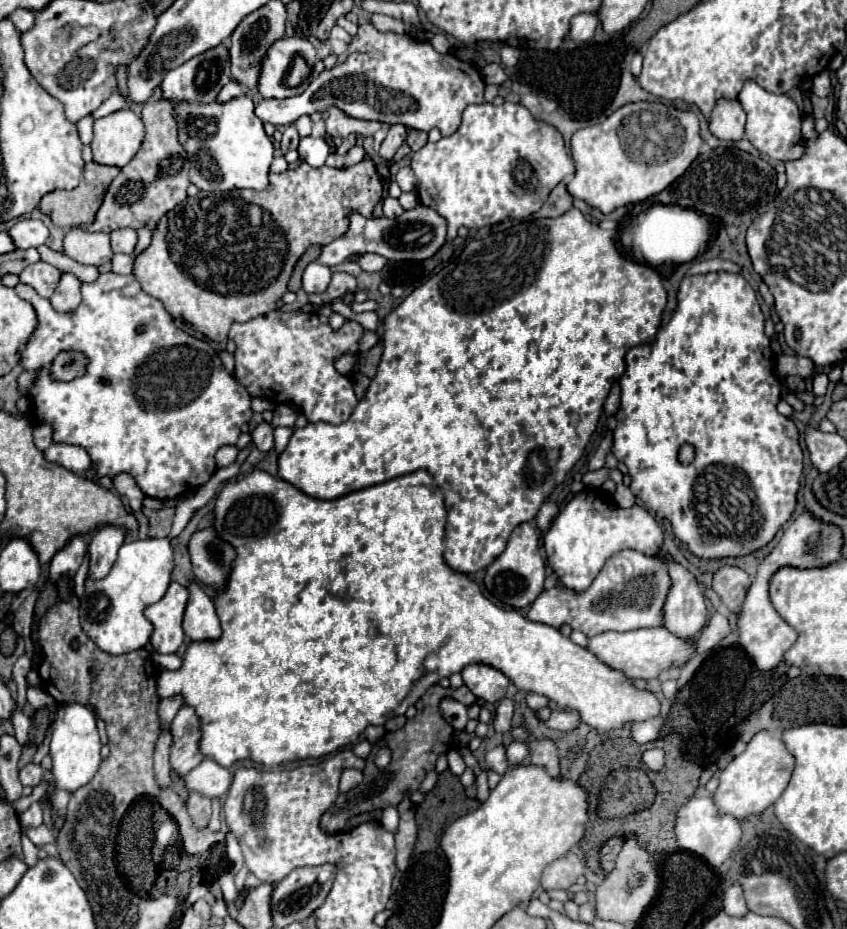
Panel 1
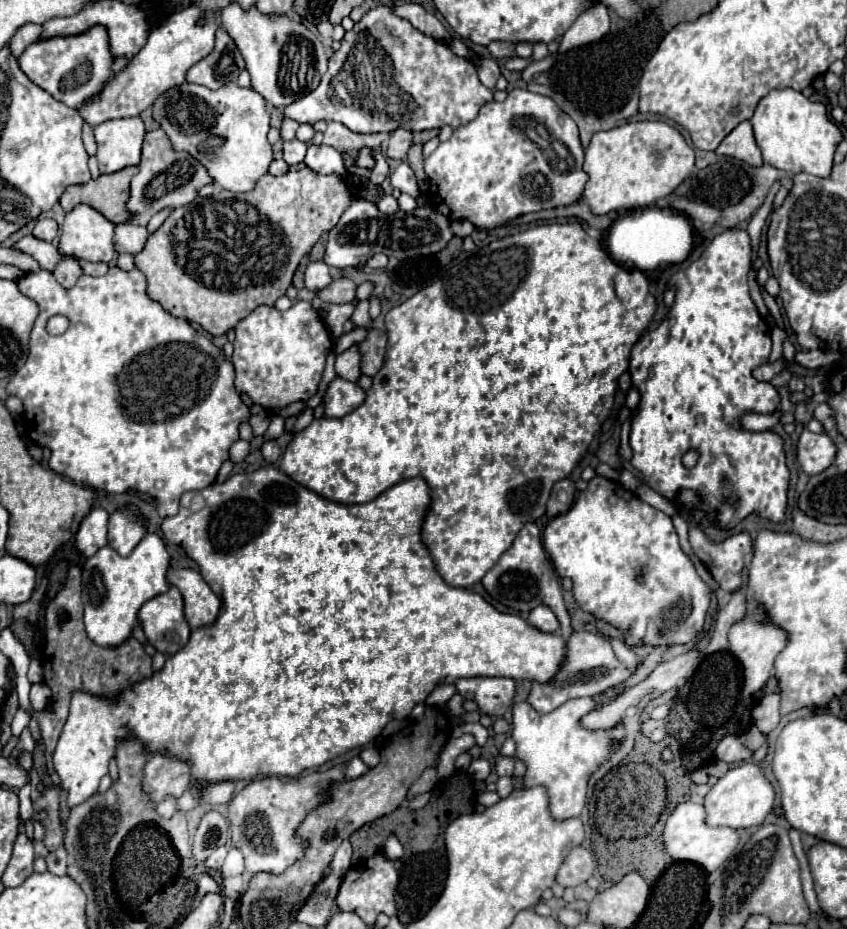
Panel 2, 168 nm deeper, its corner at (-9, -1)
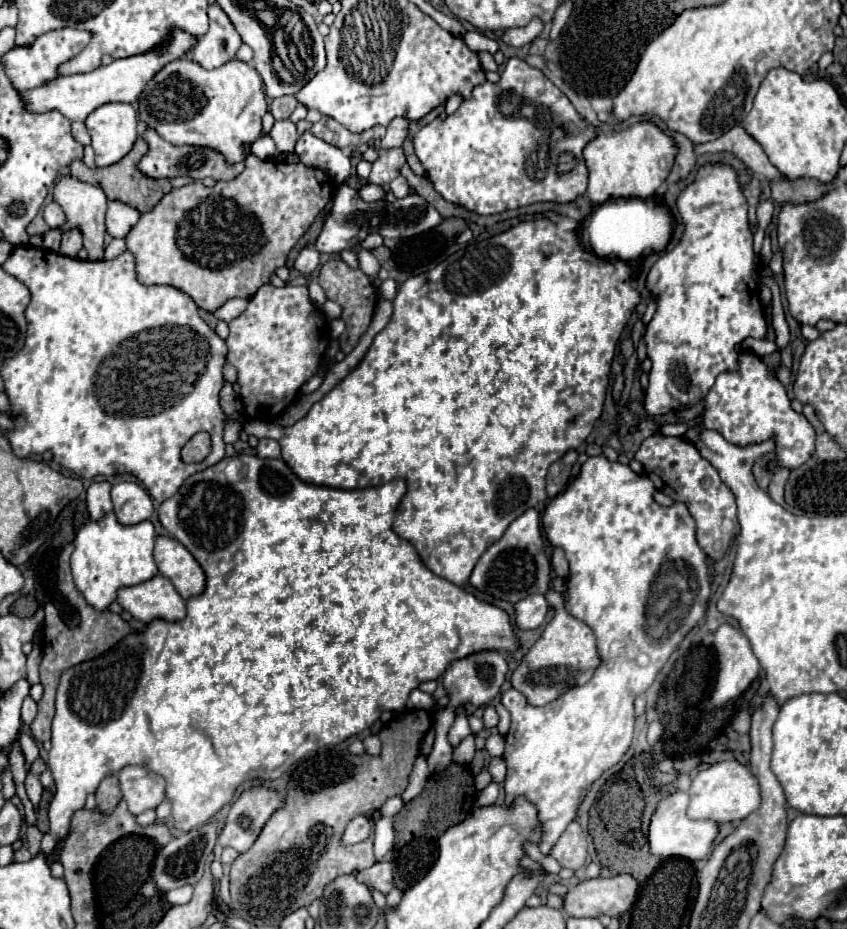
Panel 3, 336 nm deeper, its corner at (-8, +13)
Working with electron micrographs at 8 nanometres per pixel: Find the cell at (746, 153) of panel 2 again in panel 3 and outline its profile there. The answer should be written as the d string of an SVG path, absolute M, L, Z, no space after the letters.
M734 126L730 132L726 132L724 136L720 136L718 140L714 142L708 142L708 144L698 144L694 148L694 152L700 156L700 154L706 154L706 152L732 152L736 154L752 172L756 172L758 176L766 178L768 182L772 180L780 180L782 172L770 164L766 152L760 148L760 144L750 138L742 126Z

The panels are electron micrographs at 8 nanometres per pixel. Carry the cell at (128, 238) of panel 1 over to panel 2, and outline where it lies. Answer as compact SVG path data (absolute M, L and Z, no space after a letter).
M125 222L125 224L119 224L115 228L115 250L119 254L139 254L145 246L149 238L149 232L143 228L143 226L135 226L131 222Z

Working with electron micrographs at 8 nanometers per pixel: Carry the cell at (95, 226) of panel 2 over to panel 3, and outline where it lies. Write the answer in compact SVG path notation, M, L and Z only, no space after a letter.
M66 174L54 186L54 200L64 208L68 220L58 230L46 232L46 236L44 236L44 248L52 250L52 252L58 252L62 232L66 228L76 226L76 228L80 228L80 232L84 236L84 248L88 250L88 260L100 260L104 256L104 236L106 236L104 214L106 214L106 208L108 208L108 198L104 196L102 188L100 186L94 186L94 184L88 184L88 182L82 182L82 180L76 180L74 176Z

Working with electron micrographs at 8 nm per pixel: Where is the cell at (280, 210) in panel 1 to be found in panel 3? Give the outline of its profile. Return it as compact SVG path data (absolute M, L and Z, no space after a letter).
M248 156L246 158L246 168L244 172L230 180L230 182L218 182L214 188L206 188L202 182L192 182L188 186L182 188L174 188L172 192L168 192L160 204L156 204L156 208L152 208L150 212L144 212L138 220L138 224L128 232L126 240L126 248L134 254L136 260L136 274L138 274L138 282L140 284L168 284L174 286L182 292L186 292L202 310L214 312L216 308L220 308L226 300L230 298L250 298L262 284L270 282L270 276L276 272L278 266L286 264L286 256L292 250L292 246L302 238L302 234L310 228L310 224L314 222L314 218L318 216L318 212L322 212L322 208L326 206L326 202L330 200L332 194L332 180L318 168L308 168L304 164L286 164L286 162L266 162L266 160L258 160L256 156Z

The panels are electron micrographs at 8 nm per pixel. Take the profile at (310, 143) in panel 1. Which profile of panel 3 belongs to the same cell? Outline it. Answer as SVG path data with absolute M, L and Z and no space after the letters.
M304 132L298 138L296 156L304 166L320 168L338 184L350 174L350 158L340 148L326 144L310 132Z

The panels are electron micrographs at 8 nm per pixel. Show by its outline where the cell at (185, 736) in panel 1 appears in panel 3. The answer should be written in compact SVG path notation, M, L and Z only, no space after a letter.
M126 766L118 774L118 784L134 816L156 808L164 800L164 778L148 772L144 766Z

